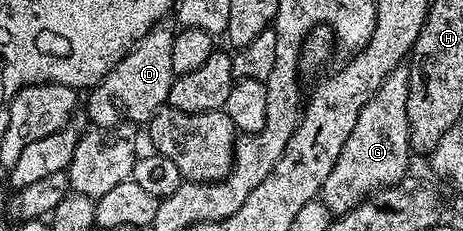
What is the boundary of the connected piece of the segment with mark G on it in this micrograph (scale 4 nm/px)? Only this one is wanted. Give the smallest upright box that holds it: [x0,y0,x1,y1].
[320,66,410,214]

